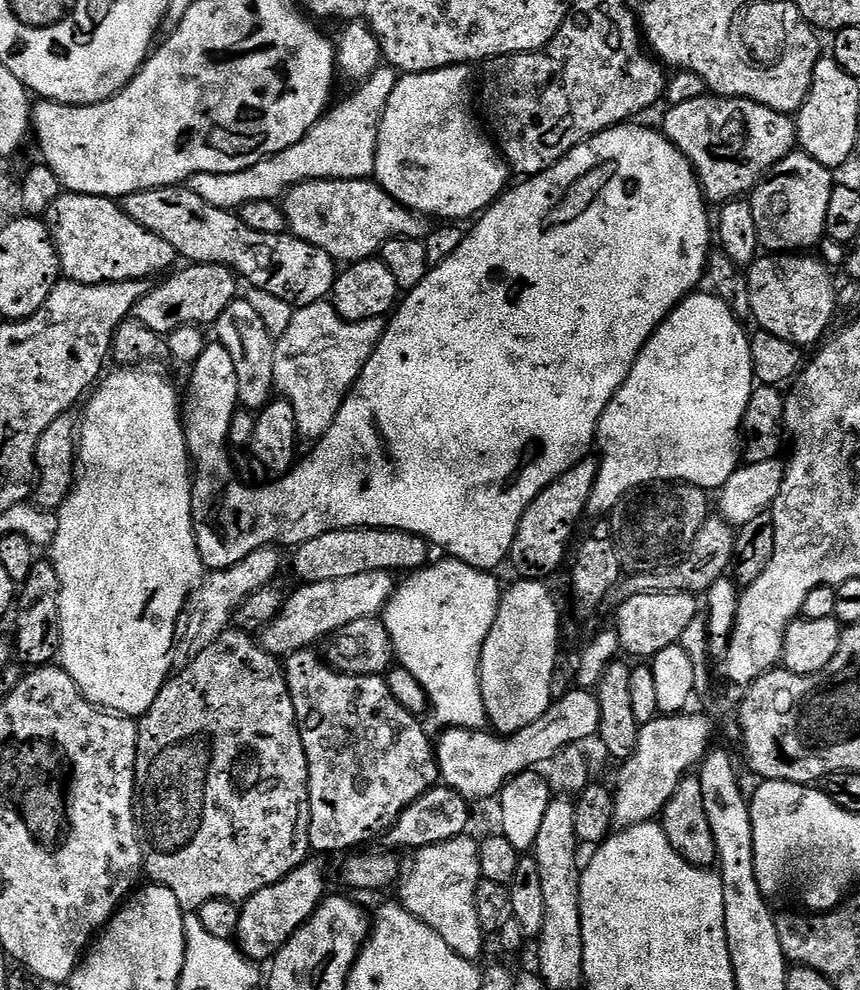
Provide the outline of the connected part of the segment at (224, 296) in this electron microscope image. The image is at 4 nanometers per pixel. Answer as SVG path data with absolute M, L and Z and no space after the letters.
M189 263L184 267L188 268L165 275L159 281L161 284L157 288L156 285L149 287L148 293L132 308L135 320L142 322L142 326L146 326L151 332L157 332L163 337L187 324L215 325L222 310L226 310L226 306L230 306L230 302L238 296L236 292L238 277L232 269L221 264Z

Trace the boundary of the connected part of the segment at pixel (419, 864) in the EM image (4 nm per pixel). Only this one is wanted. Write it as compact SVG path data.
M465 834L441 844L415 849L416 861L399 881L398 900L407 912L414 914L414 918L437 932L442 942L450 946L452 953L469 962L476 962L484 952L486 933L478 922L476 905L476 891L482 879L480 845L470 837L471 835Z

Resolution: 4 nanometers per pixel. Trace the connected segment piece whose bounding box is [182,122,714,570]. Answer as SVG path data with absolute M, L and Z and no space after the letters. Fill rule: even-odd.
M625 122L605 132L597 132L545 172L521 179L517 188L512 186L501 192L473 223L477 224L465 231L462 246L458 246L446 262L429 267L420 285L411 289L405 300L403 297L399 301L374 354L370 354L362 374L338 410L338 418L334 418L322 439L315 441L313 448L316 449L285 476L268 482L272 484L265 488L244 486L230 462L225 446L234 414L238 412L238 374L234 374L234 362L226 346L219 342L205 343L200 357L190 365L192 377L188 380L188 397L182 400L184 437L188 459L194 469L192 525L205 569L229 568L242 562L256 548L280 544L299 546L310 542L310 538L318 538L318 534L340 532L343 528L393 528L409 532L427 540L429 545L445 548L451 559L485 570L496 570L503 560L505 563L509 559L514 534L518 522L522 522L522 514L526 514L526 506L530 506L546 486L589 455L588 447L593 447L598 422L622 382L626 382L638 354L655 334L656 327L701 287L706 276L710 249L714 244L714 224L710 216L708 220L710 205L704 198L700 177L659 127L647 128L636 123L640 122Z

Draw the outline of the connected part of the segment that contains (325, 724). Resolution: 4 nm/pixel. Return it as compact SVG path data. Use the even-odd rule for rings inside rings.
M305 650L287 657L284 677L288 680L296 725L300 727L308 763L311 851L347 853L371 845L368 843L375 836L383 837L397 816L401 816L415 800L437 787L440 768L436 765L433 741L428 741L421 721L407 712L394 694L390 694L384 676L349 676L331 668L316 650Z

